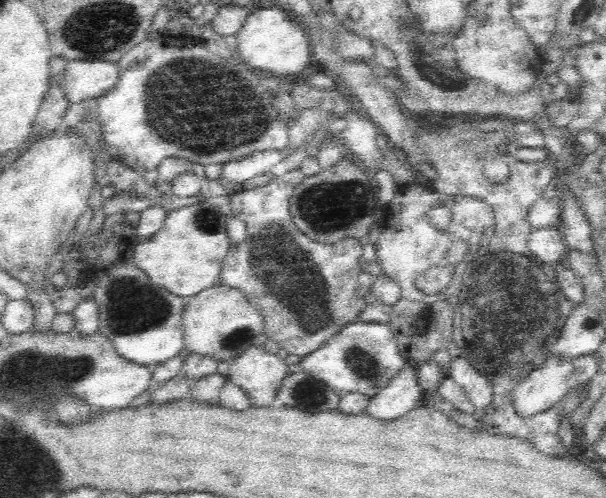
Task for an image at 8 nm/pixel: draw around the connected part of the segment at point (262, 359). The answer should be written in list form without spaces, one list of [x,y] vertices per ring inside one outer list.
[[[252,345],[229,361],[229,379],[247,394],[251,406],[275,404],[278,390],[289,373],[288,364],[263,346]]]

